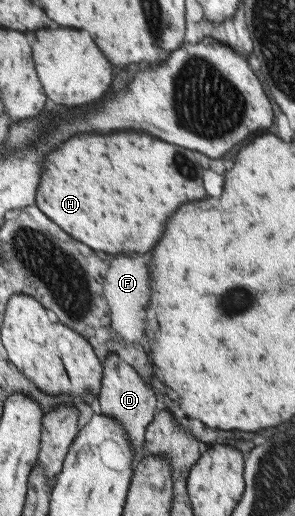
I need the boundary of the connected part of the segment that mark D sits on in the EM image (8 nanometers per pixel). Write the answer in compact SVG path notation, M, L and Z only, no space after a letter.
M111 353L103 360L105 361L104 376L102 377L101 392L98 393L100 414L111 417L122 424L129 437L130 445L133 446L133 452L139 460L142 458L142 446L146 443L148 425L153 421L156 395L150 385L146 385L146 383L142 383L142 379L138 379L138 375L136 375L136 371L132 371L132 367L128 369L128 363L124 363L124 359L122 367L120 367L118 354Z

